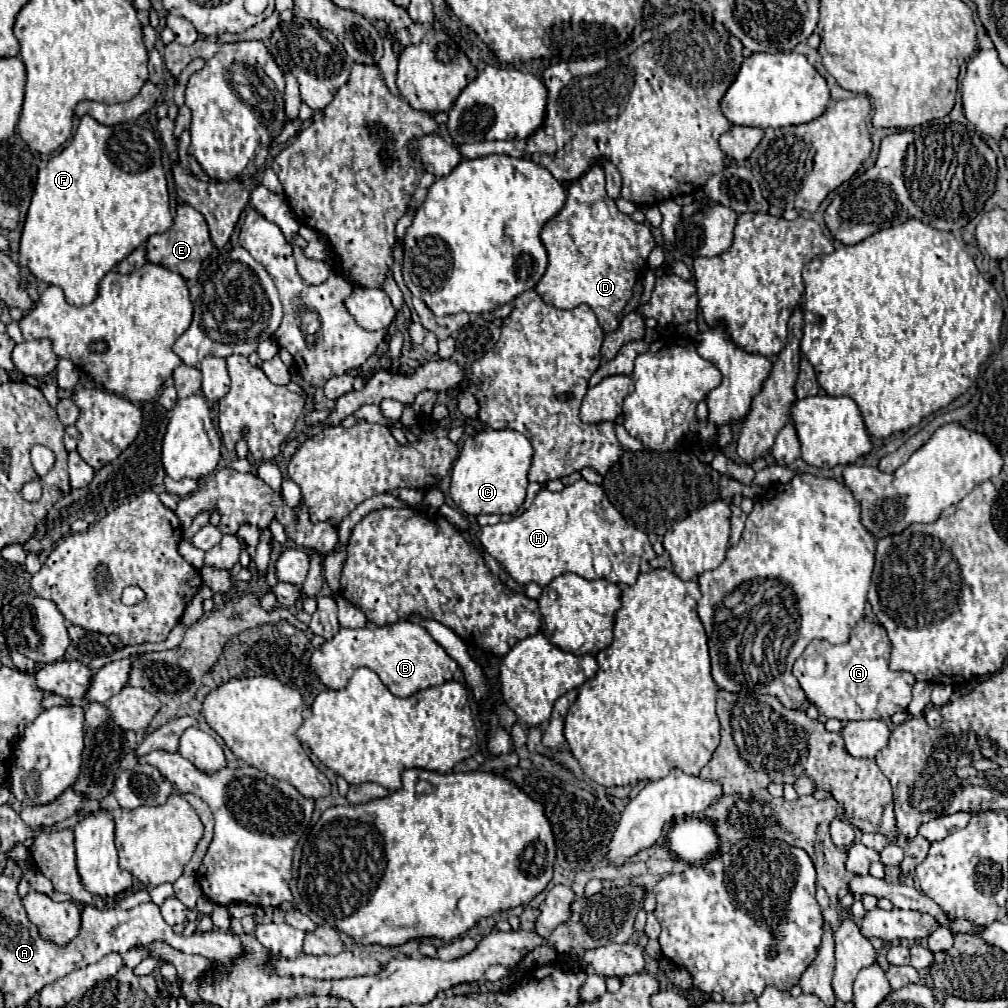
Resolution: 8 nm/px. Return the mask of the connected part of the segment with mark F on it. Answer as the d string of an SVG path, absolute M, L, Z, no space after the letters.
M84 115L74 137L64 145L64 151L50 157L48 165L38 173L32 203L24 221L20 261L36 279L60 287L68 303L88 305L98 297L100 281L110 269L114 269L136 247L144 245L152 235L164 233L170 227L172 215L168 205L166 175L162 169L160 145L154 133L138 127L136 123L106 127L90 115Z

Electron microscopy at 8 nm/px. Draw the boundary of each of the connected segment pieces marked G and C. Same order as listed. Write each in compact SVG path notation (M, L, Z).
M860 619L856 627L850 633L850 639L842 645L832 645L822 639L814 639L802 657L794 663L794 677L798 679L800 687L806 693L806 699L816 705L820 715L826 715L828 719L840 719L840 721L852 721L852 719L882 719L890 721L890 717L898 711L906 711L910 699L912 699L912 685L916 679L910 673L896 673L888 669L888 655L890 655L890 643L884 627L880 627L874 621Z
M486 429L464 441L452 467L450 495L466 515L514 515L526 497L530 461L532 445L524 435L512 429Z

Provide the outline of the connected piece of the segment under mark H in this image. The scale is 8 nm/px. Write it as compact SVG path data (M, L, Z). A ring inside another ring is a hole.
M586 479L564 487L560 493L540 491L532 507L520 517L482 527L478 539L520 585L536 581L544 587L564 573L576 573L587 580L603 578L616 585L632 585L636 583L640 565L654 559L648 535L632 527L612 507L600 485L588 483Z

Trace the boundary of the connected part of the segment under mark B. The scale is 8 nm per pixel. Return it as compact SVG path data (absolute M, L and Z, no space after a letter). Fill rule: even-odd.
M396 621L388 627L362 627L340 631L312 653L312 669L328 689L344 689L358 667L372 669L396 697L410 697L420 689L450 681L458 663L440 647L420 623Z

